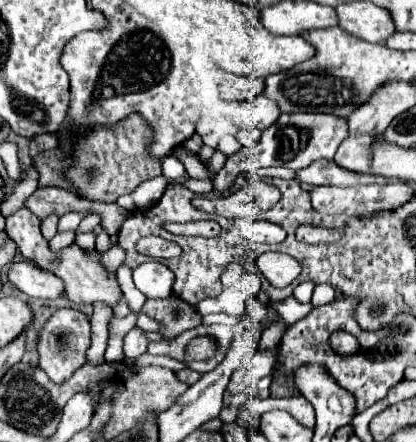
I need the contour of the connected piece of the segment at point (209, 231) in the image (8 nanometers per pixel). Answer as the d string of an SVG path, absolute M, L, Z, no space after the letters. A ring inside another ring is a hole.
M210 220L210 222L188 222L188 224L166 224L170 232L174 234L188 234L188 236L218 236L220 234L220 224Z

